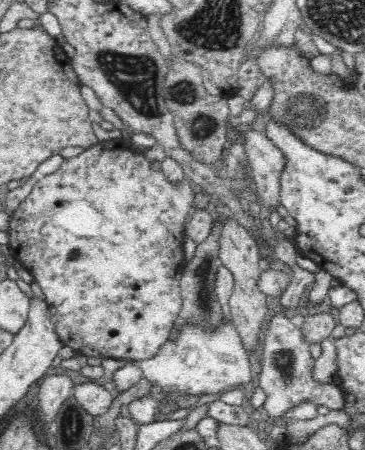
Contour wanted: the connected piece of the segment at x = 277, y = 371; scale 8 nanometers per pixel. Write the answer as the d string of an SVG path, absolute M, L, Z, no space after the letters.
M276 237L276 247L274 248L275 255L278 259L283 260L284 264L292 269L292 282L288 288L278 297L279 308L270 319L267 329L262 338L264 339L262 346L262 356L259 369L258 386L266 394L266 400L263 403L268 415L276 420L284 418L292 408L300 406L302 402L309 402L314 406L325 406L330 410L341 408L343 403L343 395L333 383L324 383L318 379L314 379L314 364L315 360L310 355L309 342L304 340L301 329L294 327L290 321L290 314L293 308L298 304L304 288L314 282L310 274L312 272L305 270L297 265L295 256L297 248L294 244Z

